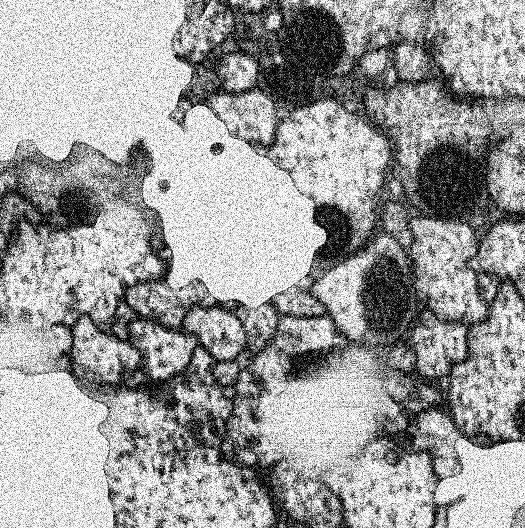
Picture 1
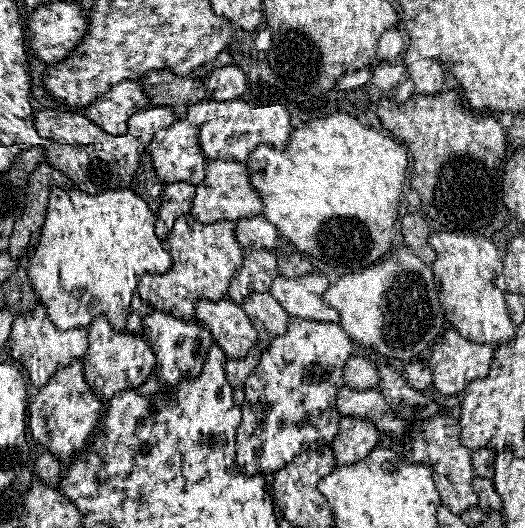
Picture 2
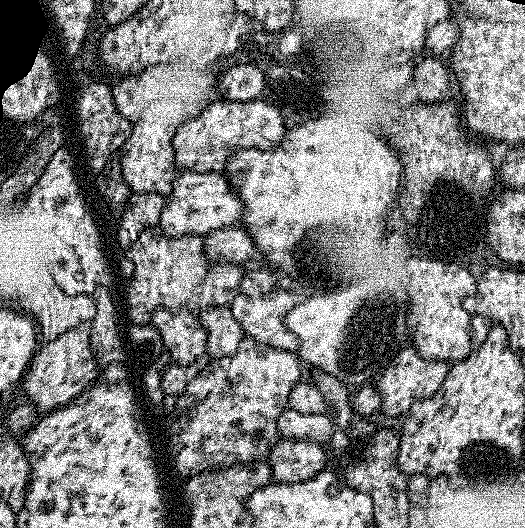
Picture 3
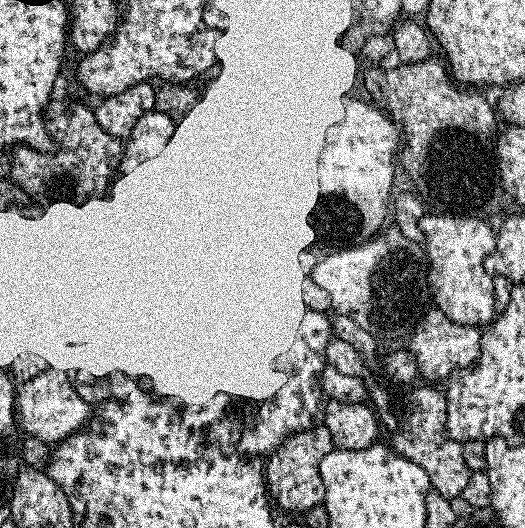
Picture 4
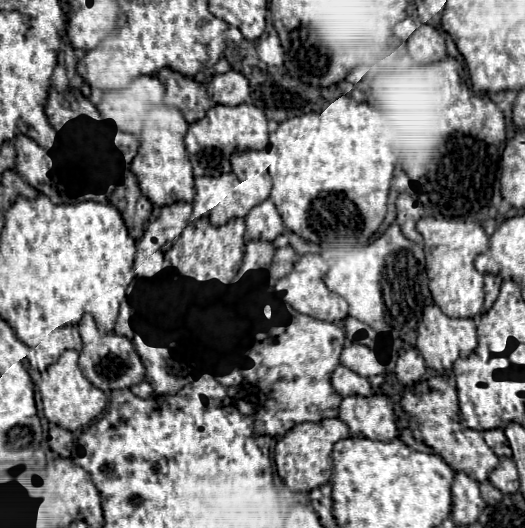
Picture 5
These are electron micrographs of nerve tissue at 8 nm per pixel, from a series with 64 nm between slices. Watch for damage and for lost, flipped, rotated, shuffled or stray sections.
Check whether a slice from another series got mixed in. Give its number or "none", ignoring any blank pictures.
none

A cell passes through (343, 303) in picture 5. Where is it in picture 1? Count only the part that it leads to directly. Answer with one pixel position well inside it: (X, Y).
(291, 295)

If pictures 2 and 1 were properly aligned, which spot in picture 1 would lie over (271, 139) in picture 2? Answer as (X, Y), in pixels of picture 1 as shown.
(259, 130)

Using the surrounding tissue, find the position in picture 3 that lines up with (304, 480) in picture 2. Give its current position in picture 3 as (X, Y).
(223, 496)

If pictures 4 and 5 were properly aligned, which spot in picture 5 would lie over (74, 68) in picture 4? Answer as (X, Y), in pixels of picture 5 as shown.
(72, 67)

